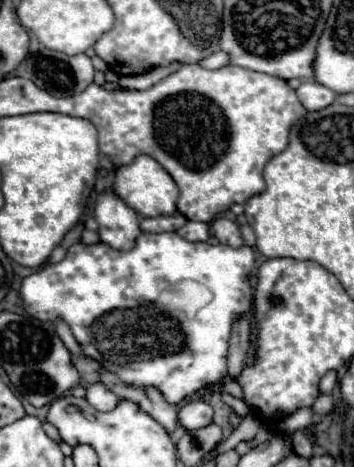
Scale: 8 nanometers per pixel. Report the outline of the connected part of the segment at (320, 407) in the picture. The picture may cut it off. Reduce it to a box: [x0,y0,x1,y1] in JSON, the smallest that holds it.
[311,395,333,415]

